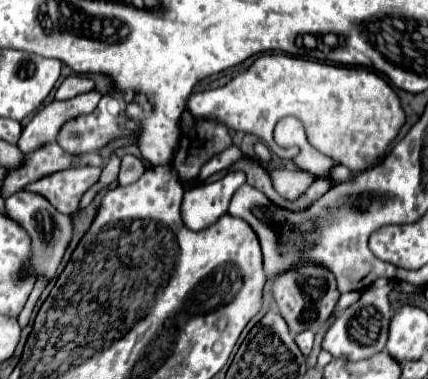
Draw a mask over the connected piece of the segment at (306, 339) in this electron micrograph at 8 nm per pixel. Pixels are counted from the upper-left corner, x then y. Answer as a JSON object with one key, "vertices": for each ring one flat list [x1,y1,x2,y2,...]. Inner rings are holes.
{"vertices":[[304,330,304,332,300,332,300,334,296,336,296,344,298,344,298,348,302,350,304,356,310,354,310,350,312,350,312,340,314,340,314,334,312,334,310,330]]}

